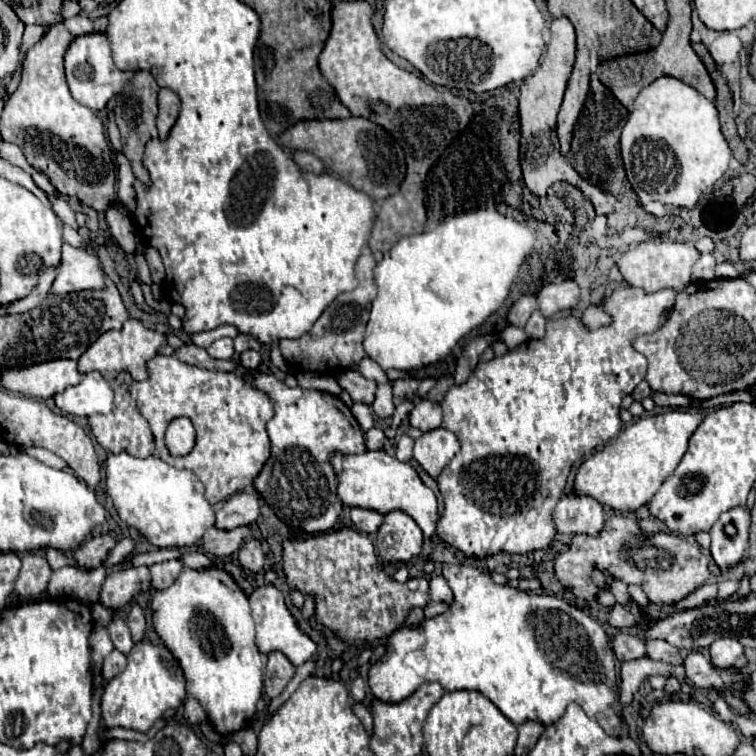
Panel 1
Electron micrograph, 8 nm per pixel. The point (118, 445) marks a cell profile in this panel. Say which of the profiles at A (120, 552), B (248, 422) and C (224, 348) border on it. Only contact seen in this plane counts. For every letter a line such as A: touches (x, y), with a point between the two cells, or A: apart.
A: apart
B: touches (142, 416)
C: apart

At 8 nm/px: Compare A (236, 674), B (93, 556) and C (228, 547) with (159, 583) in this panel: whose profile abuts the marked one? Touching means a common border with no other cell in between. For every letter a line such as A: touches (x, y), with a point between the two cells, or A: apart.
A: touches (172, 583)
B: apart
C: apart

